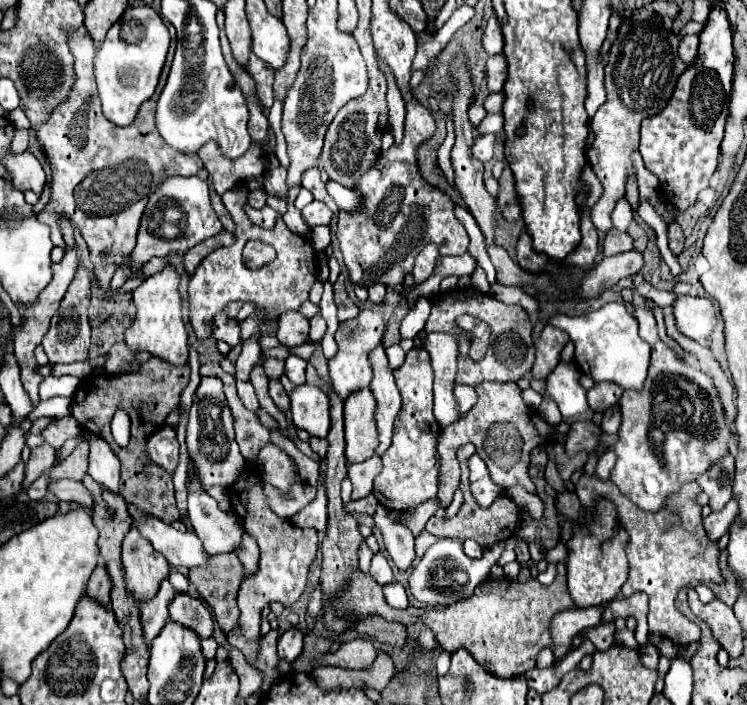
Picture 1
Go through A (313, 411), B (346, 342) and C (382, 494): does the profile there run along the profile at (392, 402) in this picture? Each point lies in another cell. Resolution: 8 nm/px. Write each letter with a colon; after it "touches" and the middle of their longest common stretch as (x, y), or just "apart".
A: apart
B: touches (370, 362)
C: touches (398, 410)

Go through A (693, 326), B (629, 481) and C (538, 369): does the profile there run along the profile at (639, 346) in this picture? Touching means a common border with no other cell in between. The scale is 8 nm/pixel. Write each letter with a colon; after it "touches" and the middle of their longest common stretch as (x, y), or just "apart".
A: apart
B: touches (649, 355)
C: touches (560, 329)

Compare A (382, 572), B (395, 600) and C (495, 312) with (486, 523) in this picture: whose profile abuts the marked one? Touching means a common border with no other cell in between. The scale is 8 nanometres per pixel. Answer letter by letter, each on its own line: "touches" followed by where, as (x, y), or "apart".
A: apart
B: apart
C: apart

